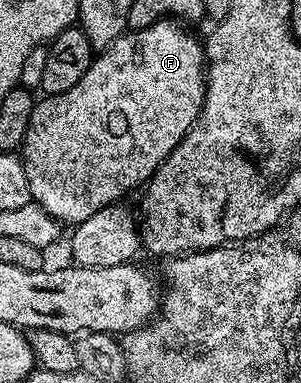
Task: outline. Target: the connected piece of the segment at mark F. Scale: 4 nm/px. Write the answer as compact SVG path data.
M167 18L158 20L144 30L123 32L120 38L116 38L116 42L112 42L112 46L101 49L95 55L94 60L88 66L88 74L84 74L84 78L80 78L80 82L76 82L76 86L72 86L72 90L64 90L64 94L46 96L35 103L31 120L28 122L27 136L20 147L20 155L24 170L28 174L31 201L39 204L48 214L52 214L52 218L56 218L63 225L76 226L80 222L92 218L92 214L96 214L102 208L119 203L125 192L130 192L133 188L138 187L141 189L153 176L154 171L168 158L168 154L172 154L172 150L176 150L176 146L188 134L188 130L194 125L200 114L202 103L206 97L206 62L203 41L197 40L192 33L185 32L182 28L185 27L181 23Z

